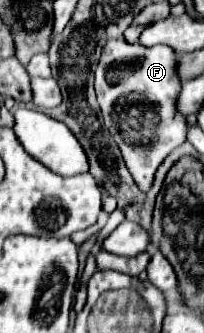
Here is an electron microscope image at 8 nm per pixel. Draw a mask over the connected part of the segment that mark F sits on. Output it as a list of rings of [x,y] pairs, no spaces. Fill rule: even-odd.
[[[110,39],[96,67],[94,87],[98,105],[102,109],[104,125],[120,147],[126,167],[142,193],[148,193],[154,173],[172,149],[186,141],[186,117],[176,109],[176,99],[182,89],[178,77],[178,55],[168,45],[144,47],[140,43],[126,43],[124,39]],[[150,101],[152,111],[116,111],[116,103]]]

